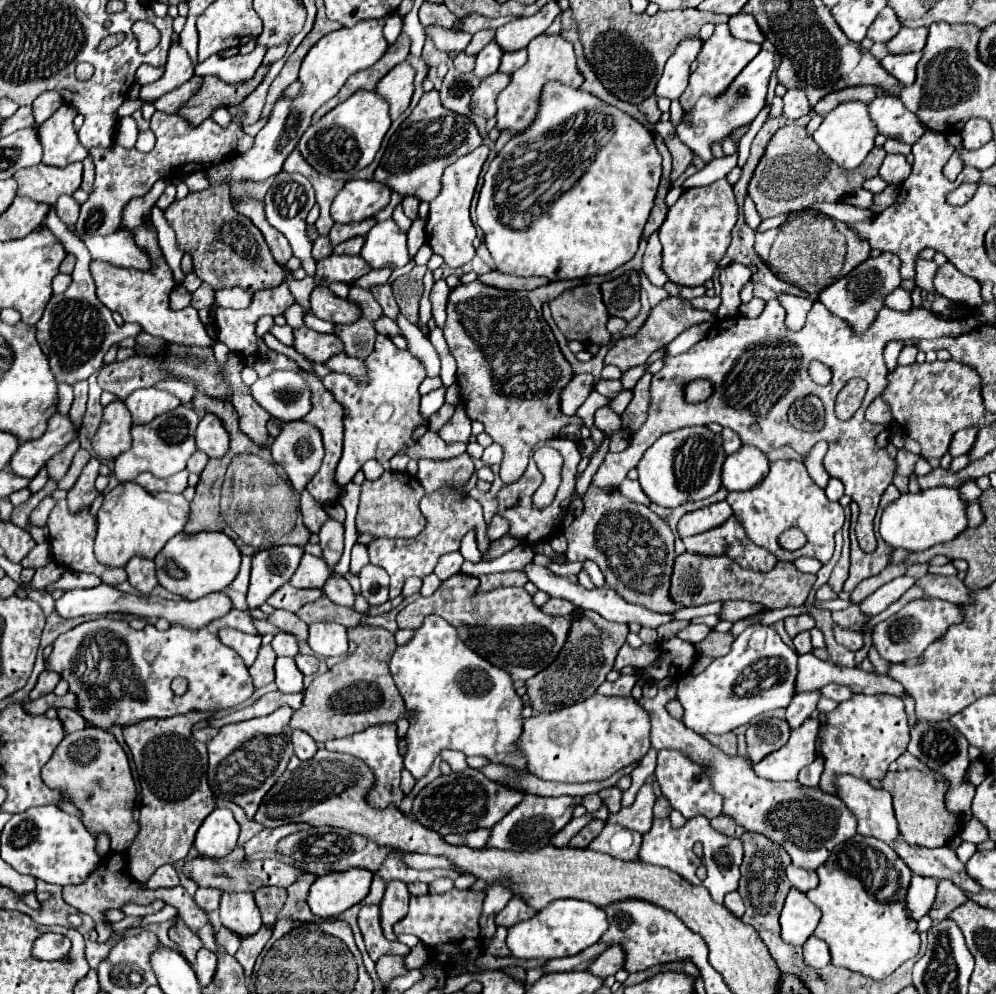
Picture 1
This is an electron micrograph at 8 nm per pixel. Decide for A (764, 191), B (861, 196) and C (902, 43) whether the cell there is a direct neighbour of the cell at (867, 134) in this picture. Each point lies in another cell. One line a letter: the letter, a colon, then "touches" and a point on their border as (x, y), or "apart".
A: touches (836, 162)
B: apart
C: apart

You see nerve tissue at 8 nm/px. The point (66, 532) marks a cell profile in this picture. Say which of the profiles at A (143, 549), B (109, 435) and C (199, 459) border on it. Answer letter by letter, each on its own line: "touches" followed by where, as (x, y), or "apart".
A: touches (95, 555)
B: apart
C: apart

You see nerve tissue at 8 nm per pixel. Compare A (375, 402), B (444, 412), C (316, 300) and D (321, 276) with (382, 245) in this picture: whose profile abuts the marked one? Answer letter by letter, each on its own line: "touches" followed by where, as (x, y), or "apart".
A: apart
B: apart
C: apart
D: touches (365, 260)

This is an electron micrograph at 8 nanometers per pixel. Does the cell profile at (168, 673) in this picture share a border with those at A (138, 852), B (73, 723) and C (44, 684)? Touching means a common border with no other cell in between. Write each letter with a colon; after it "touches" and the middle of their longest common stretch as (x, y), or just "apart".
A: touches (155, 717)
B: touches (83, 717)
C: touches (54, 672)

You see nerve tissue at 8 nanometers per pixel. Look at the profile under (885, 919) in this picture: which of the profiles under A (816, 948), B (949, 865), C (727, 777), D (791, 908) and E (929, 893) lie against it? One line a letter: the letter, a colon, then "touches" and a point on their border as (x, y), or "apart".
A: touches (827, 946)
B: touches (901, 859)
C: touches (833, 849)
D: touches (817, 908)
E: touches (905, 900)

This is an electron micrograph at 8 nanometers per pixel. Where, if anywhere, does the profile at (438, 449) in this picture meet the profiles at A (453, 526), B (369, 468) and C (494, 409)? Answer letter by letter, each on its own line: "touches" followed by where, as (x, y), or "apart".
A: apart
B: apart
C: apart

